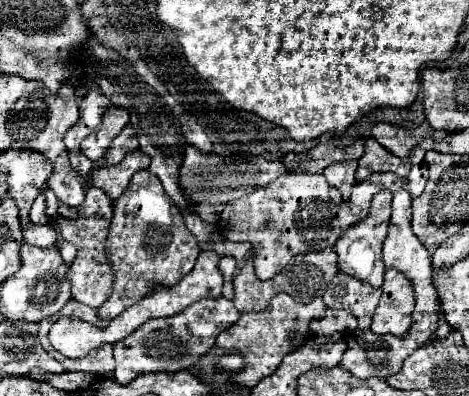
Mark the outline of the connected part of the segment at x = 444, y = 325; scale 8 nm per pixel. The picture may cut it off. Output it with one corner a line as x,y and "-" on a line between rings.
437,305
439,309
437,309
437,313
441,313
441,321
439,321
439,327
437,327
437,333
429,339
429,341
437,341
437,339
445,339
451,331
453,331
453,327
445,321
445,317
443,317
443,309
441,309
441,305

